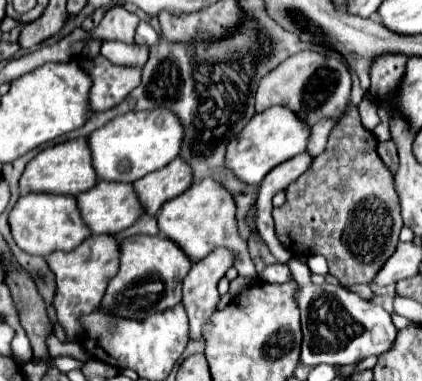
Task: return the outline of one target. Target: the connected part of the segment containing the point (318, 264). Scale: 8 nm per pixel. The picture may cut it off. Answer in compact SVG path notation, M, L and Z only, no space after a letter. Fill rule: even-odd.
M321 254L309 258L309 268L313 274L327 274L327 260Z

